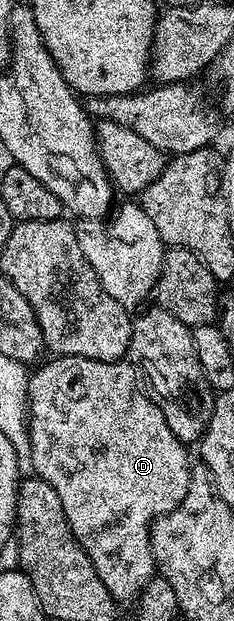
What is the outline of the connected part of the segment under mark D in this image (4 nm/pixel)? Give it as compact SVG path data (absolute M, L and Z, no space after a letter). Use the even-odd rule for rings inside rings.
M73 354L52 356L49 359L48 363L45 361L37 365L31 371L28 380L28 447L32 453L32 469L35 477L46 480L46 484L50 484L54 492L58 492L58 500L62 500L62 512L66 512L66 520L78 544L84 549L86 556L90 556L90 564L94 564L94 572L102 576L102 584L106 584L112 599L118 604L135 603L143 594L146 584L157 573L156 561L152 555L152 523L157 518L163 518L165 514L174 512L174 508L178 508L178 504L186 500L192 475L192 466L190 461L188 462L189 447L180 442L178 436L174 436L174 432L170 432L170 424L166 424L166 416L162 416L159 406L146 393L138 377L138 371L131 361L107 362Z

